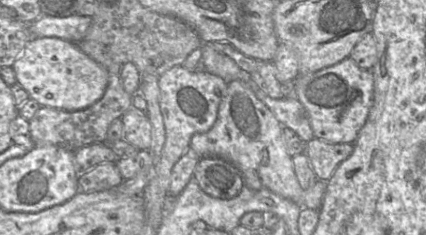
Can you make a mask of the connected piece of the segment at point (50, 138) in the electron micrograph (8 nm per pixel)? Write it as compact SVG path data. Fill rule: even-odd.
M84 39L73 43L108 72L106 90L97 102L86 109L78 111L65 111L41 106L34 116L29 119L30 136L36 145L56 145L75 151L93 143L105 143L107 131L111 123L121 118L131 108L132 97L127 94L120 79L121 65L114 62L97 42Z

